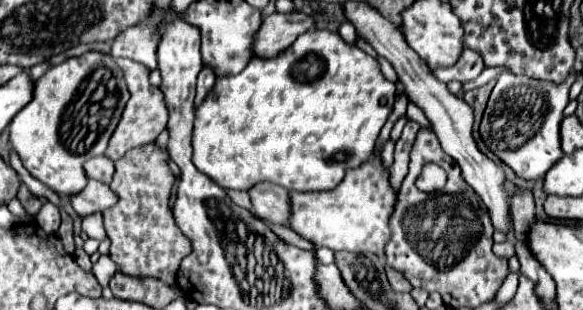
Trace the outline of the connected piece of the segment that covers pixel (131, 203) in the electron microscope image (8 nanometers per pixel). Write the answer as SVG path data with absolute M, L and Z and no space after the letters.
M155 141L127 151L123 159L115 163L115 177L111 181L111 189L115 191L119 201L109 211L103 211L103 223L107 237L111 239L109 257L119 265L119 271L131 277L141 277L141 279L153 277L163 283L175 283L179 263L187 253L191 253L191 243L187 241L187 237L183 237L181 229L175 225L173 213L169 209L169 189L173 189L175 175L171 173L167 161L169 161L169 151L155 145Z

